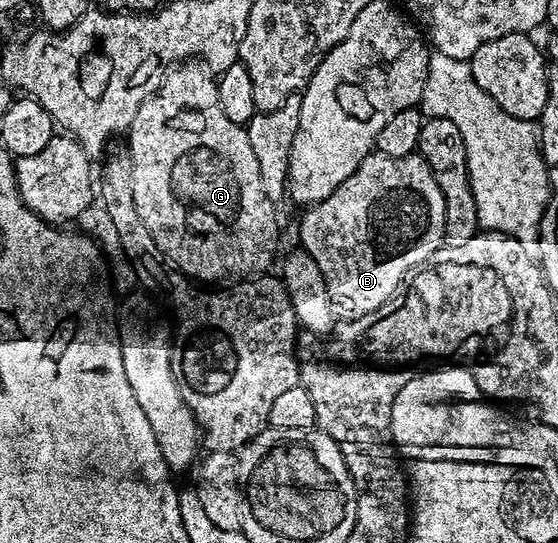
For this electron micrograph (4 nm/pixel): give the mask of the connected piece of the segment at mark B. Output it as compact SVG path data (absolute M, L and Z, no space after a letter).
M374 151L372 154L366 156L364 162L353 171L351 178L347 178L336 190L331 194L327 194L327 198L323 198L317 204L306 207L304 212L305 217L301 220L300 247L311 258L315 258L315 266L319 266L323 278L327 282L329 297L333 300L334 305L338 309L346 308L349 314L356 314L357 316L362 316L368 312L376 312L377 309L382 308L399 291L409 273L418 264L422 264L432 252L442 247L445 239L445 231L443 230L443 194L439 194L439 186L431 174L427 162L420 154L404 156L403 158L391 158L390 156L384 156L379 151Z

